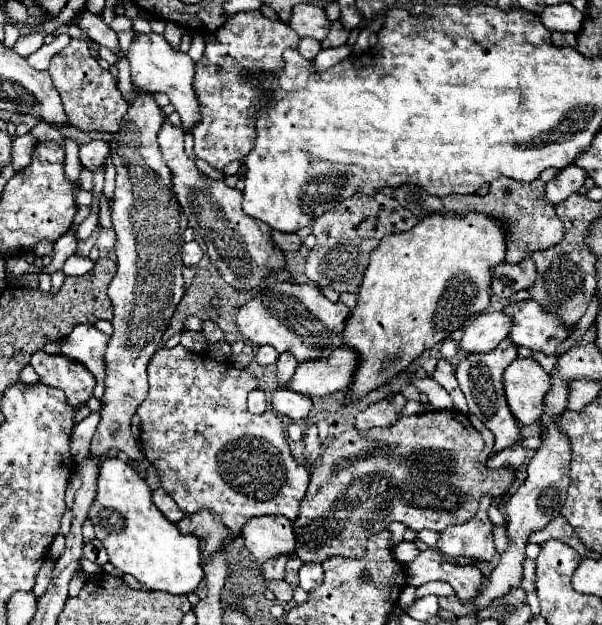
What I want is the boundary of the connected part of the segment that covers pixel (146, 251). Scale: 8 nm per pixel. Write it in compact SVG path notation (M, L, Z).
M140 94L110 142L112 164L116 166L112 222L116 232L118 272L108 286L108 298L114 306L114 332L104 354L106 394L100 412L102 420L92 438L90 452L102 456L110 452L110 448L118 448L136 462L142 462L144 454L131 432L131 419L148 394L146 366L158 350L168 320L186 292L180 252L188 220L174 196L172 174L156 142L162 122L164 114L152 94Z

